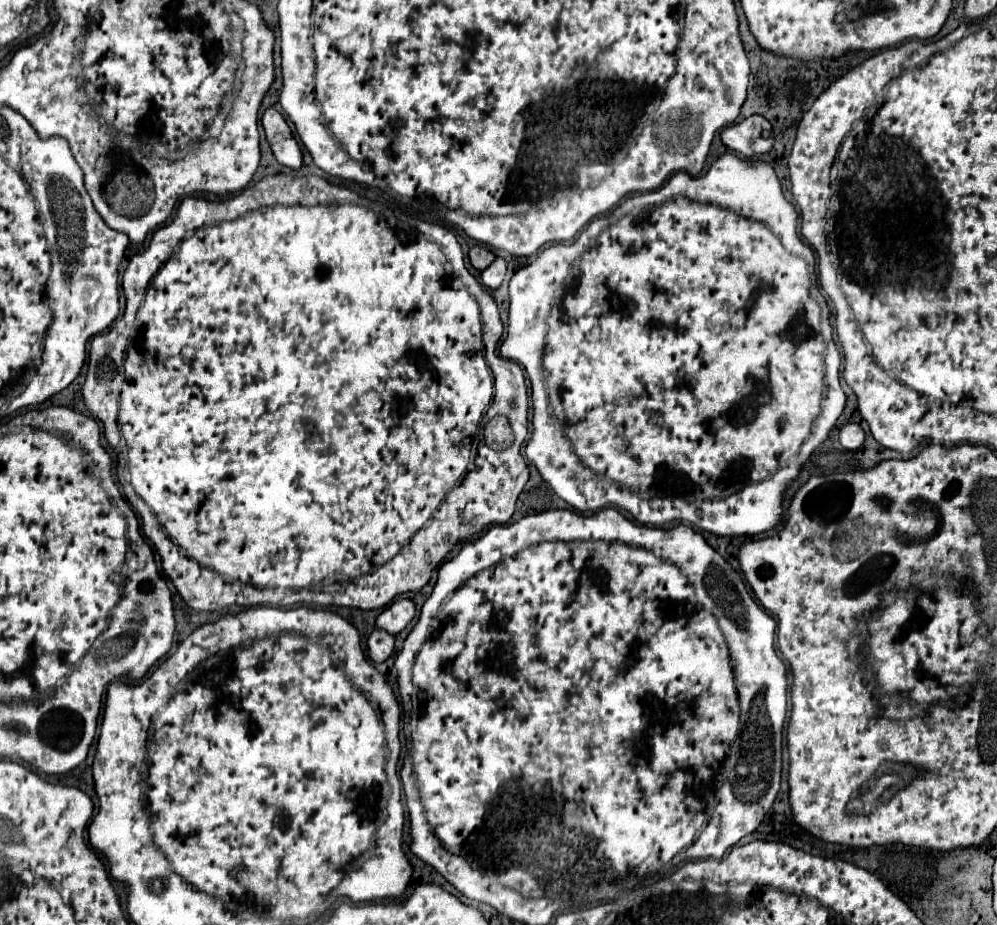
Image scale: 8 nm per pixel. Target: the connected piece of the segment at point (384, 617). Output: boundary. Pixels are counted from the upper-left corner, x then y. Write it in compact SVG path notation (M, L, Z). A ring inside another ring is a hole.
M399 598L393 604L389 604L377 618L375 626L379 630L385 630L389 634L399 634L415 616L415 604L409 598Z

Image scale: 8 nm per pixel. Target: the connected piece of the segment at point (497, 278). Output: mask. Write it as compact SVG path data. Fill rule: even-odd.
M497 258L489 268L485 268L481 272L481 282L491 288L491 290L497 290L505 278L505 270L507 270L507 264L503 258Z

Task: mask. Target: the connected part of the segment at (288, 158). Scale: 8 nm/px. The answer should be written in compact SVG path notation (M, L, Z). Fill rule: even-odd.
M267 108L265 110L265 114L263 114L263 128L265 128L267 140L271 144L273 156L283 166L299 170L301 164L303 164L301 148L299 148L297 140L293 138L293 132L291 132L289 124L285 122L285 118L275 108Z

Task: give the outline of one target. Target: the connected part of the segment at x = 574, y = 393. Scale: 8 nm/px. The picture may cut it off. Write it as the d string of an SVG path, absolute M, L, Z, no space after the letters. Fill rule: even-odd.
M723 154L723 156L719 156L719 158L717 158L717 160L715 160L715 162L713 162L713 164L711 164L711 168L709 168L709 170L707 170L707 174L703 174L703 176L689 176L689 174L687 174L687 172L677 172L677 174L673 174L673 176L671 176L671 178L669 178L669 180L667 180L667 182L665 182L665 184L663 184L663 186L661 186L661 188L657 188L657 190L653 190L653 192L647 192L647 194L639 194L639 196L633 196L633 198L627 198L627 200L623 200L623 204L621 204L621 206L619 206L619 208L617 208L617 210L613 210L613 212L611 212L611 214L609 214L609 216L603 216L603 218L597 218L597 220L593 220L593 222L591 222L591 224L589 224L589 226L587 226L587 228L585 228L585 230L583 230L583 232L581 232L581 234L579 234L579 236L577 236L577 238L575 238L575 240L573 240L573 242L569 242L569 244L553 244L553 246L547 246L547 248L545 248L545 250L543 250L543 252L541 252L541 254L537 254L537 258L535 258L535 260L533 260L533 262L531 262L531 264L527 264L527 266L523 266L523 268L521 268L521 270L517 270L517 272L515 272L515 274L513 274L513 278L511 278L511 282L509 282L509 294L511 294L511 306L509 306L509 318L511 318L511 320L509 320L509 328L507 328L507 335L506 335L506 336L507 336L507 337L506 337L506 338L505 338L505 340L503 340L503 342L502 342L502 344L501 344L501 346L500 346L500 349L499 349L499 354L500 354L500 356L503 356L503 358L509 358L509 360L515 360L515 362L519 362L519 364L521 364L521 366L525 366L525 370L527 370L527 374L529 374L529 380L531 380L531 400L533 400L533 420L531 420L531 422L533 422L533 434L531 434L531 440L529 440L529 442L527 442L527 446L525 446L525 456L527 456L527 458L529 458L529 460L531 460L531 464L533 464L533 466L535 466L535 468L537 468L537 470L539 470L539 474L541 474L541 478L543 478L543 480L545 480L545 482L547 482L547 484L549 484L549 486L551 486L551 488L553 488L553 492L555 492L555 494L557 494L557 496L559 496L559 498L561 498L561 500L565 500L565 502L567 502L567 504L569 504L569 506L573 506L573 508L575 508L575 510L579 510L579 512L595 512L595 510L601 510L601 508L607 508L607 506L613 506L613 508L615 508L615 506L617 506L617 508L623 508L623 510L627 510L627 512L629 512L629 514L631 514L631 516L633 516L633 518L635 518L635 520L637 520L637 522L641 522L641 524L647 524L647 526L665 526L665 524L671 524L671 522L683 522L683 524L689 524L689 526L693 526L693 528L699 528L699 530L707 530L707 532L711 532L711 534L717 534L717 536L753 536L753 534L763 534L763 532L769 532L769 530L773 530L773 528L777 528L777 526L779 526L779 524L781 524L781 522L783 522L783 498L785 498L785 490L787 490L787 488L789 488L789 484L791 484L791 482L793 482L793 480L795 480L795 478L797 478L797 476L799 476L799 472L801 472L801 468L803 468L803 466L805 466L805 462L807 462L807 460L809 460L809 458L811 458L811 454L813 454L813 452L815 452L815 450L817 450L817 446L819 446L819 444L821 444L821 442L825 442L825 440L827 440L827 436L829 436L829 432L831 432L831 428L833 428L833 426L835 426L835 422L837 422L837 418L839 418L839 416L841 416L841 414L843 414L843 408L845 408L845 402L847 402L847 396L843 396L843 388L841 388L841 384L839 384L839 364L841 364L841 352L839 352L839 350L837 350L837 346L835 346L835 342L833 342L833 336L831 336L831 322L829 322L829 306L827 306L827 302L825 302L825 298L823 298L823 296L821 296L821 298L819 298L819 296L817 296L817 300L819 300L819 304L821 304L821 306L823 306L823 322L821 322L821 306L819 306L819 304L817 304L817 300L815 300L815 298L811 298L811 292L809 292L809 290L811 290L811 274L809 274L809 266L807 266L807 264L809 264L809 266L813 266L813 264L815 264L815 254L813 254L813 250L811 250L811 248L809 248L809 246L807 246L807 244L803 244L803 242L801 242L801 238L799 238L799 234L797 234L797 212L795 212L795 206L793 206L793 204L791 204L791 202L787 202L787 200L785 200L785 196L783 196L783 190L781 190L781 182L779 182L779 178L777 178L777 174L775 174L775 170L773 170L773 166L771 166L771 164L769 164L769 162L765 162L765 160L747 160L747 158L737 158L737 156L735 156L735 154ZM635 208L641 208L641 210L647 210L647 208L653 208L653 210L651 210L651 212L649 212L649 214L645 214L645 216L641 216L641 214L627 214L627 216L623 216L623 218L621 218L621 214L625 214L625 212L631 212L631 210L635 210ZM593 236L597 236L597 242L595 242L595 254L589 254L589 250L585 250L585 248L587 248L587 246L589 246L589 240L591 240L591 238L593 238ZM567 276L569 276L569 280L567 280L567 292L565 292L565 294L563 294L563 296L561 296L561 300L559 300L559 314L557 314L557 318L549 318L549 320L547 320L547 316L549 316L549 308L551 308L551 302L553 302L553 292L557 292L557 290L559 290L559 286L561 286L561 280L565 280L565 278L567 278ZM543 346L545 346L545 350L543 350L543 370L545 370L545 374L543 374L543 372L541 372L541 348L543 348ZM783 454L785 454L785 458L791 458L791 456L795 456L795 454L797 454L797 456L795 456L795 458L791 458L791 462L789 462L789 464L787 464L787 466L785 466L785 468L781 468L781 470L777 470L777 468L779 468L779 458L781 458L781 456L783 456ZM589 468L593 468L593 472L597 472L597 474L599 474L599 476L605 476L605 478L609 478L609 480L613 480L613 482L615 482L615 484L617 484L617 486L621 486L621 488L629 488L629 490L619 490L619 488L615 488L615 484L613 484L613 482L609 482L609 480L605 480L605 478L599 478L599 476L597 476L597 474L593 474L593 472L591 472L591 470L589 470ZM635 492L639 492L639 494L647 494L647 496L681 496L681 498L697 498L697 500L691 500L691 502L689 502L689 500L669 500L669 498L649 498L649 500L641 500L641 498L639 498L639 496L637 496L637 494L635 494Z

